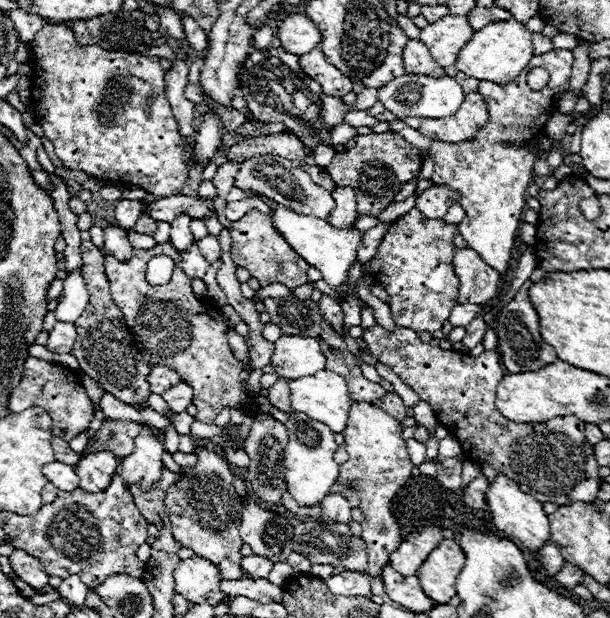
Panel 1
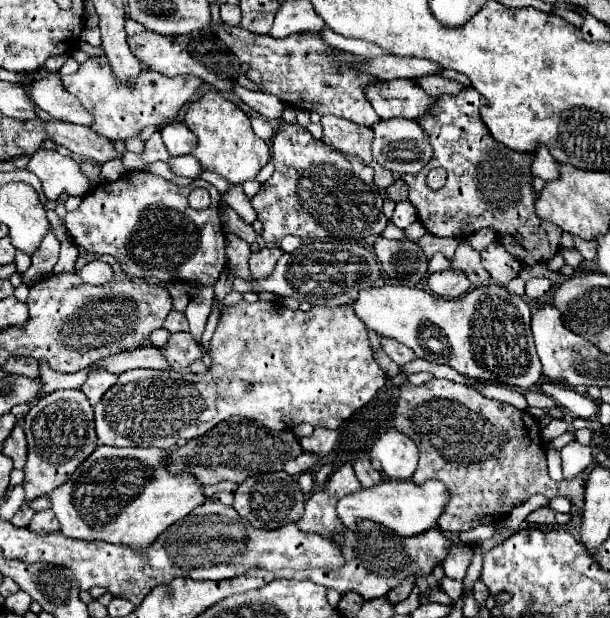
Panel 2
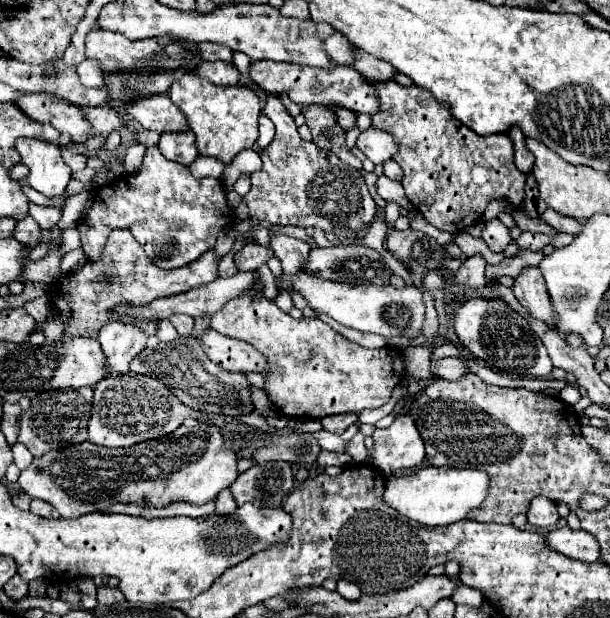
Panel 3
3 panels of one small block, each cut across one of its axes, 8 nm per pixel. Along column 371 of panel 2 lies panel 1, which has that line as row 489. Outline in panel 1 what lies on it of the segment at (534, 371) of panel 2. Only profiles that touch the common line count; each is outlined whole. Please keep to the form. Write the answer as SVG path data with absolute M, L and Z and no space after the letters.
M290 412L290 420L286 420L284 424L288 428L288 444L284 448L288 492L300 504L320 504L340 472L340 466L332 458L332 454L338 450L334 442L334 432L326 424L312 420L302 412Z

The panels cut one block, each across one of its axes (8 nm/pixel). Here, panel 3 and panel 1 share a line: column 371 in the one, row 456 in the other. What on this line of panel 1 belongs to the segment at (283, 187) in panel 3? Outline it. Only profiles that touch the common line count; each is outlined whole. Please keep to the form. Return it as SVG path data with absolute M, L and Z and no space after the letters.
M196 446L192 454L198 458L196 466L184 468L184 474L178 476L178 482L168 488L164 498L172 524L172 536L184 548L190 548L194 554L210 560L222 578L242 578L240 548L244 542L238 532L242 522L242 504L232 484L232 466L226 458L204 446Z

